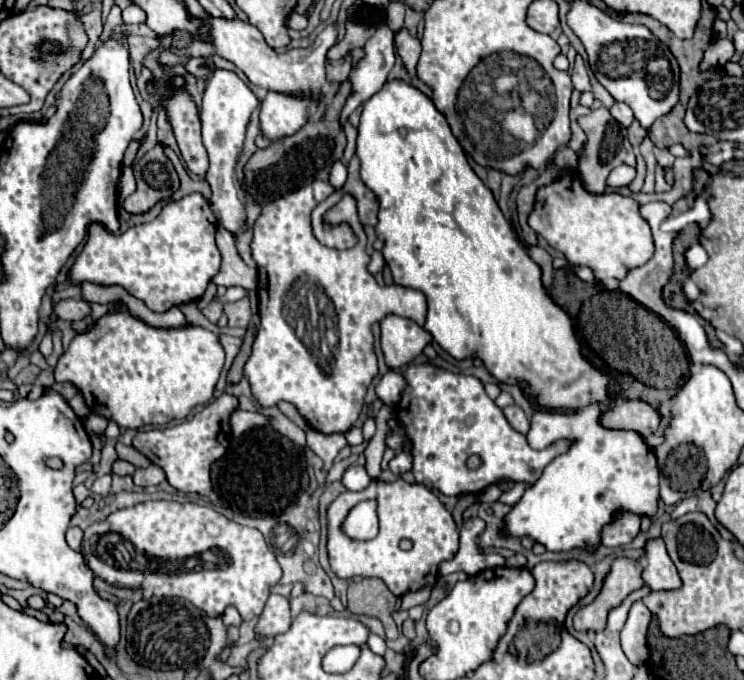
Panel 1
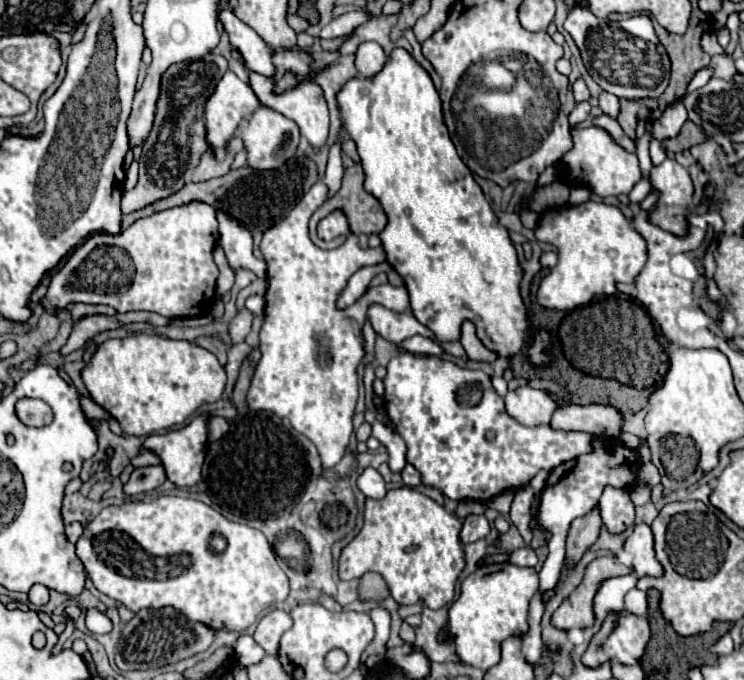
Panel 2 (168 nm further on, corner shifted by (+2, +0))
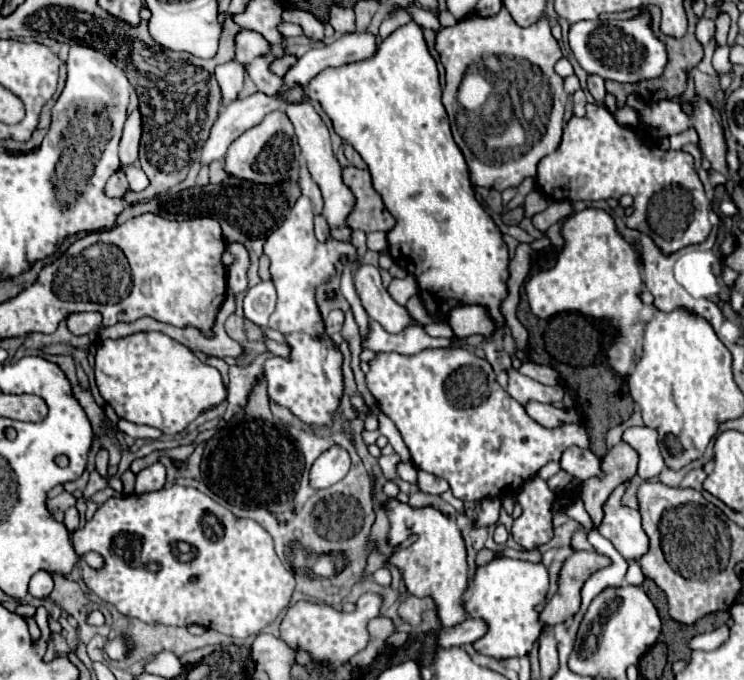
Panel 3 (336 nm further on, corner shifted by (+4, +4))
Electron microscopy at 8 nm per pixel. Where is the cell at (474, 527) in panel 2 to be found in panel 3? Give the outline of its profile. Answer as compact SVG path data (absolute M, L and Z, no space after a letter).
M487 497L483 501L477 503L477 525L493 525L497 523L499 519L499 511L501 511L501 499L493 499L493 497Z

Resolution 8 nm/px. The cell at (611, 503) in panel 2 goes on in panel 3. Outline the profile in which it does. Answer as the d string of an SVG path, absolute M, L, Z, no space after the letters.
M571 447L563 453L559 465L563 471L567 471L571 475L595 475L595 477L603 475L601 461L591 453L591 449Z

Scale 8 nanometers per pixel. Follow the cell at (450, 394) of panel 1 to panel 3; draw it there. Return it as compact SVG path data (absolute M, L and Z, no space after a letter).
M463 347L425 349L413 357L381 351L369 361L369 373L365 377L367 387L381 411L397 425L405 445L411 451L413 463L431 475L447 479L453 495L463 501L505 497L507 493L515 495L517 489L529 477L535 477L543 465L549 461L559 461L567 447L589 447L587 431L579 423L567 423L557 429L547 429L535 423L525 409L495 381L491 363Z

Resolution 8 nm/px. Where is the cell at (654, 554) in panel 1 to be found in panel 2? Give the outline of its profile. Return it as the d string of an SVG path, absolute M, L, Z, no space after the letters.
M635 525L633 535L625 543L625 551L633 555L633 569L639 577L661 577L661 573L665 573L655 557L653 533L649 525Z

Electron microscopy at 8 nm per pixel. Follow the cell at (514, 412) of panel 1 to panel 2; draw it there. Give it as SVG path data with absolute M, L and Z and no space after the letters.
M519 387L505 395L505 409L521 425L535 427L535 425L547 425L551 421L557 403L549 397L547 391Z

